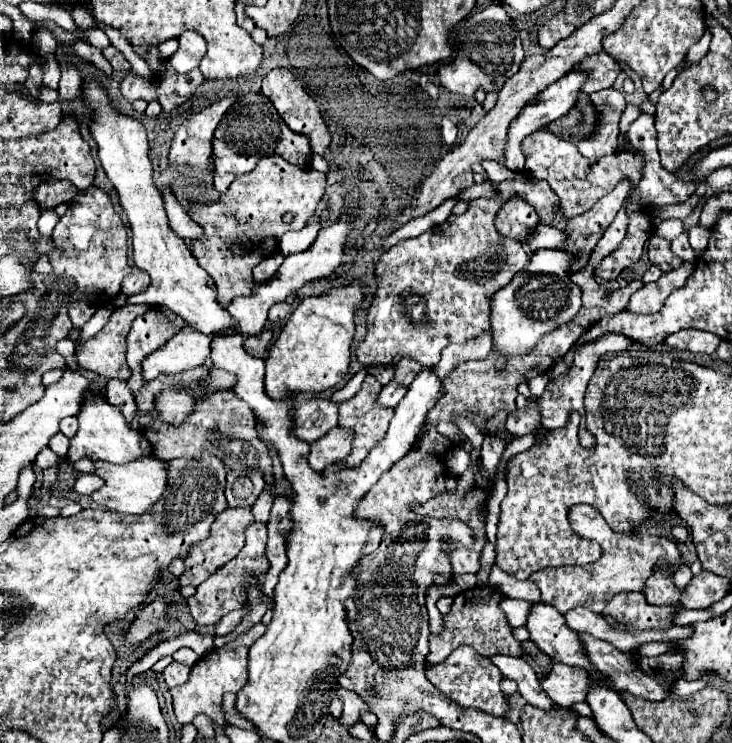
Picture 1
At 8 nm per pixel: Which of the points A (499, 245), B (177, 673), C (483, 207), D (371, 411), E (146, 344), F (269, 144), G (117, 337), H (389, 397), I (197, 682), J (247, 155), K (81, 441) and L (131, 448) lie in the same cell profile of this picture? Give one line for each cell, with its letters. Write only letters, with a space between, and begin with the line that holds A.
A C
B
D
E
F J
G
H
I
K L

